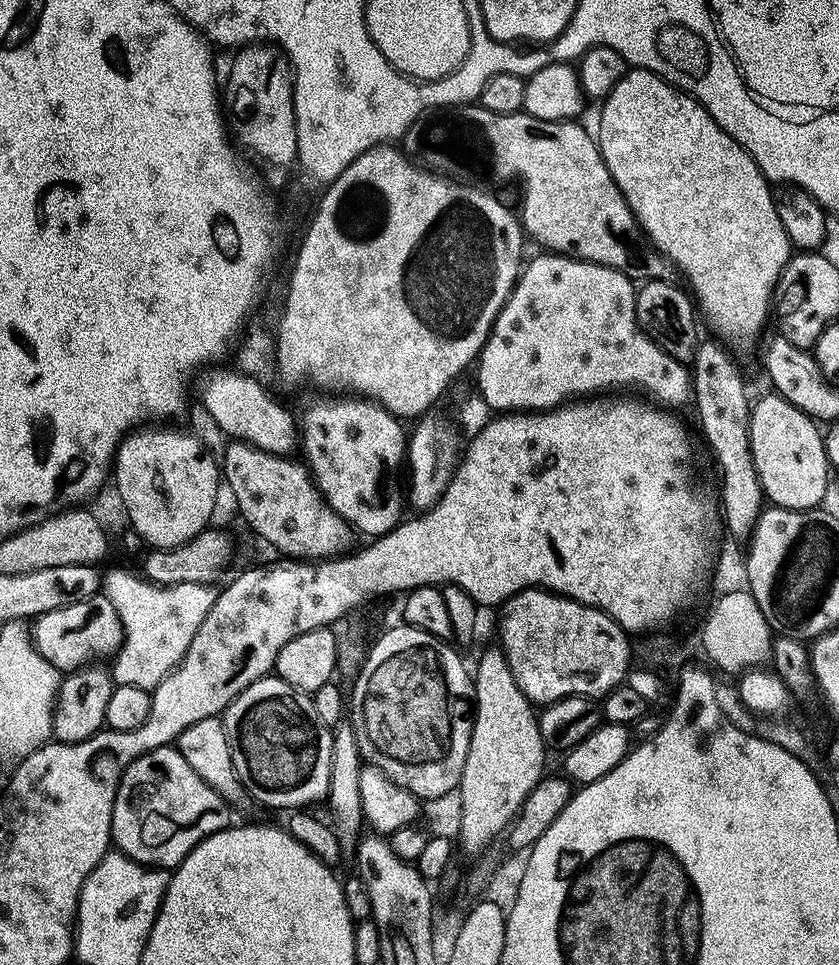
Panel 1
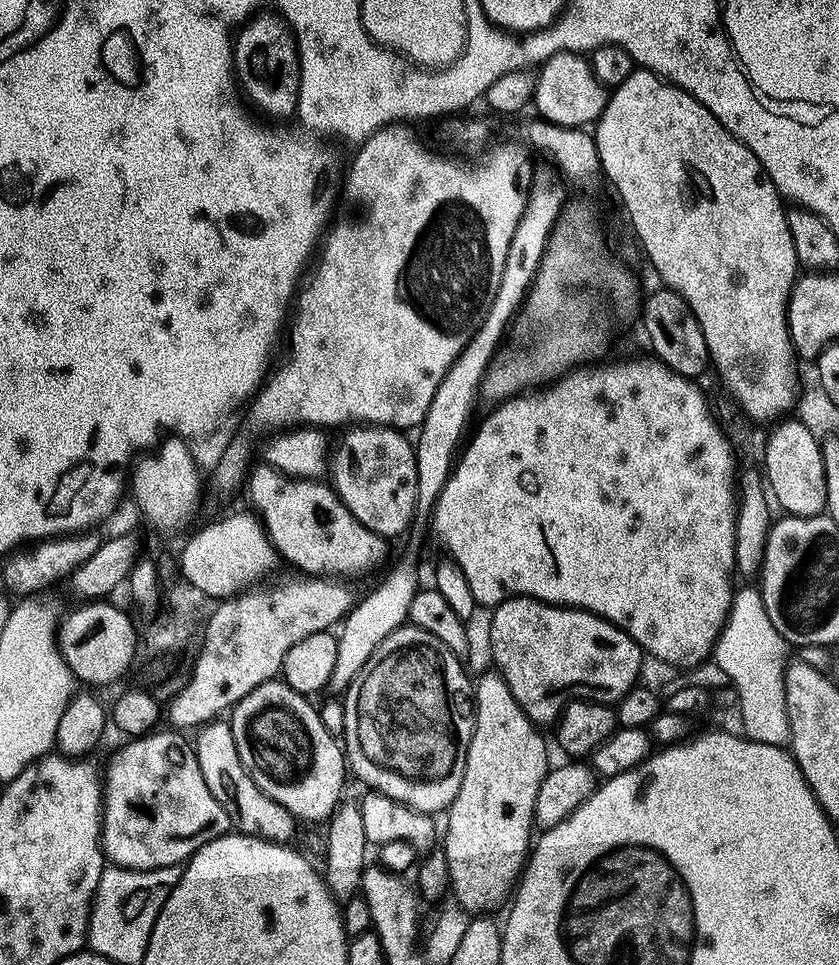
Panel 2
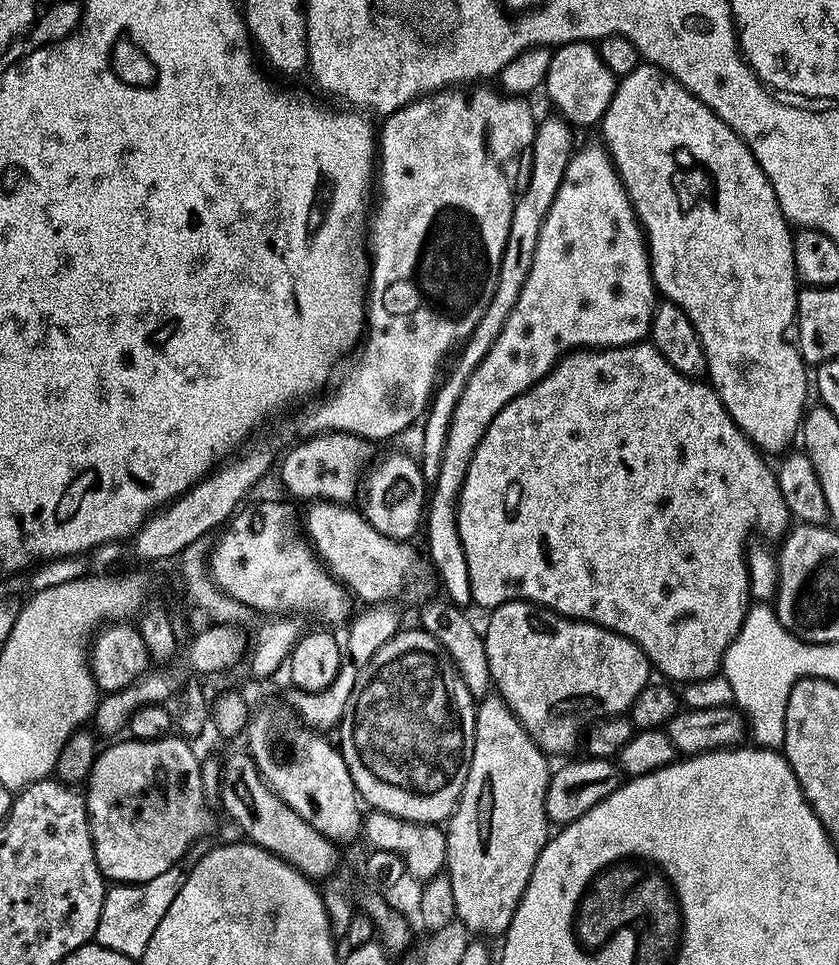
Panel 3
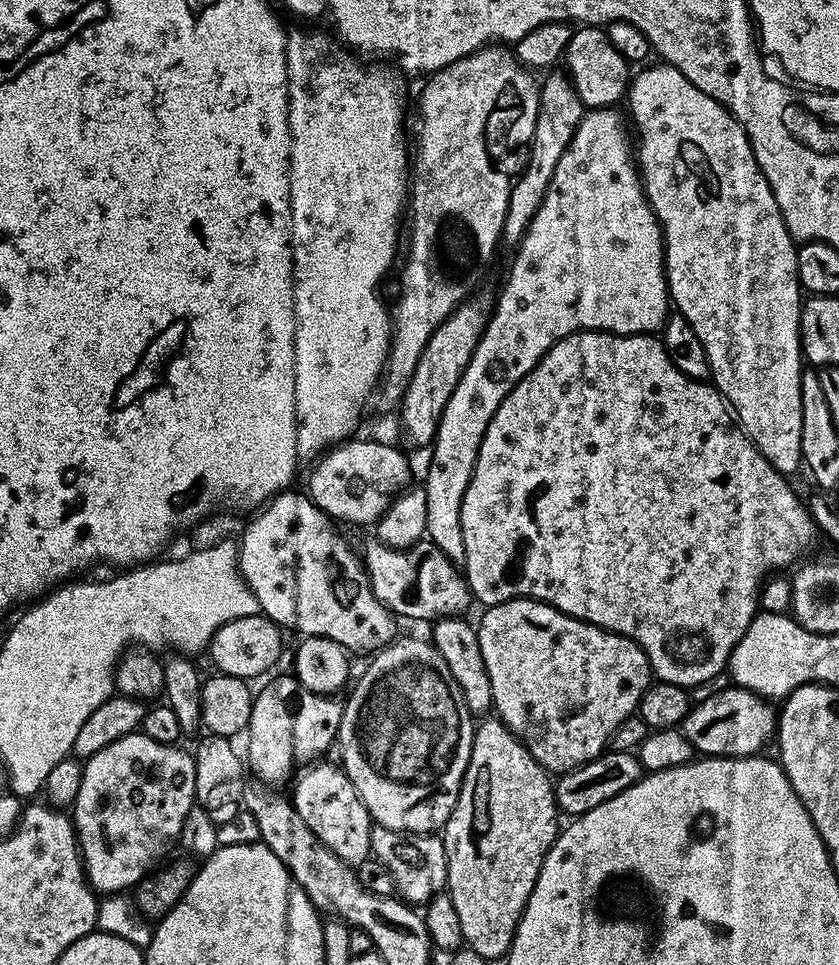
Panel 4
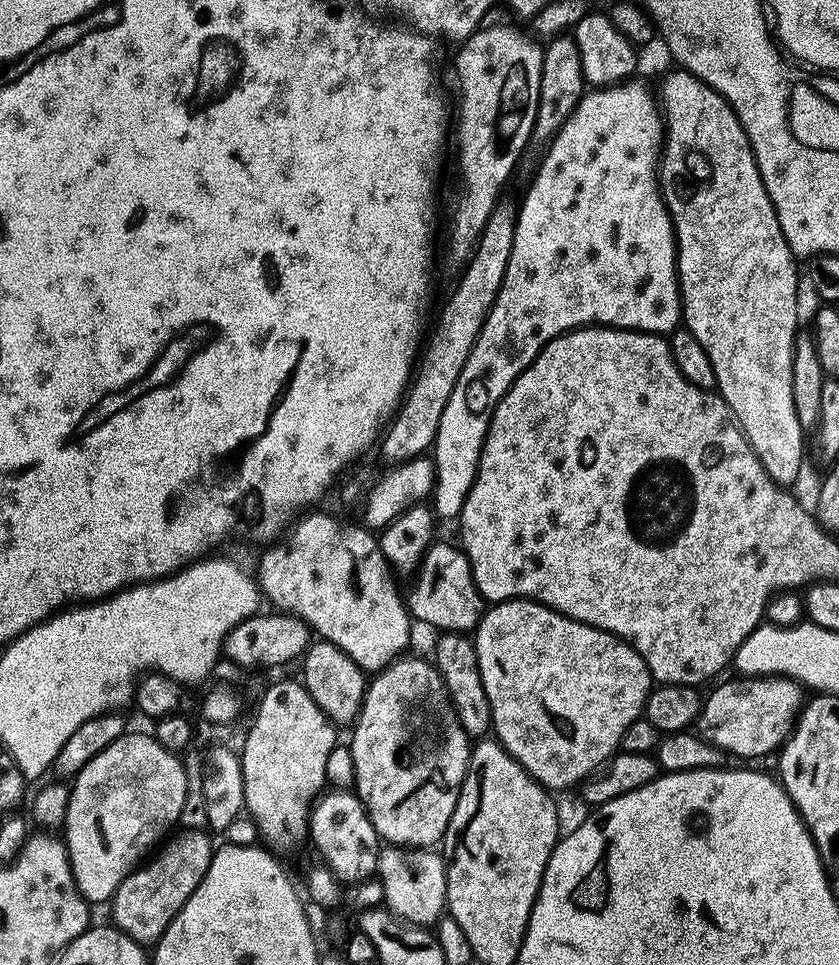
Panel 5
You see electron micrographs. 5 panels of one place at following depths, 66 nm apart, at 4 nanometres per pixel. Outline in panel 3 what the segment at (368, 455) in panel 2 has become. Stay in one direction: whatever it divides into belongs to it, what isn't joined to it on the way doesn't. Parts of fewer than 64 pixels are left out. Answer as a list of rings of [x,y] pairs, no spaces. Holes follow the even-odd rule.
[[[388,452],[380,461],[378,460],[367,469],[362,480],[364,516],[370,522],[370,526],[378,530],[378,534],[386,534],[386,538],[395,540],[411,541],[412,535],[419,528],[421,531],[425,523],[426,501],[430,495],[430,488],[423,476],[421,465],[415,455],[407,456],[404,452]]]

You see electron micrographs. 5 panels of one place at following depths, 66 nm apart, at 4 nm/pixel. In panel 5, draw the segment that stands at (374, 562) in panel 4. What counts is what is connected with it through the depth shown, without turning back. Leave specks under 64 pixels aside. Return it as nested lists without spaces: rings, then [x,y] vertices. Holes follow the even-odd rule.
[[[434,542],[424,553],[414,579],[412,589],[406,592],[406,607],[413,621],[421,620],[432,628],[440,628],[436,630],[441,633],[468,634],[479,624],[486,611],[486,601],[474,582],[472,567],[463,547]]]

